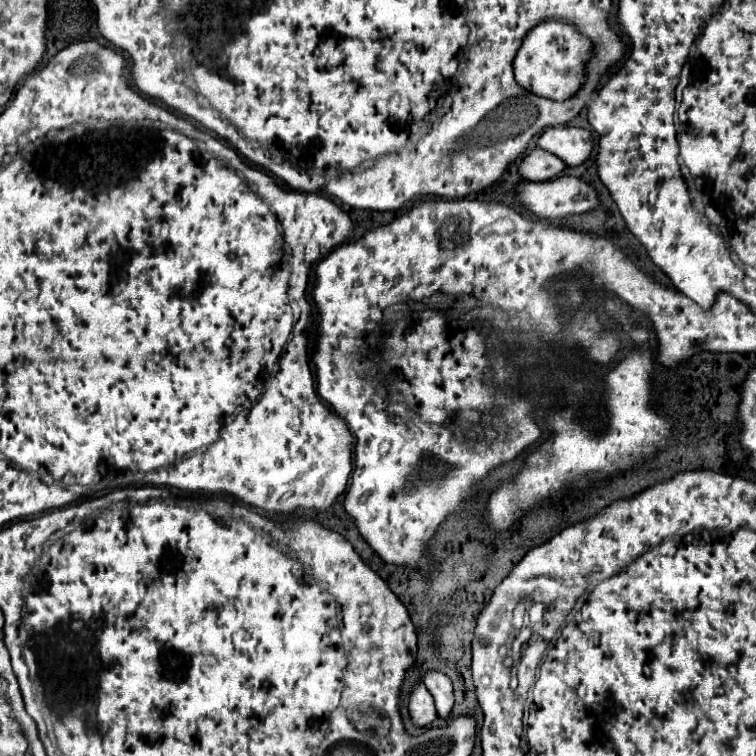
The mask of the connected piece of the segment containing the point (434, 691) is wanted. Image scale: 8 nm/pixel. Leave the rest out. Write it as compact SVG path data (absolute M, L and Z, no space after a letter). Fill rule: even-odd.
M430 670L422 676L424 686L428 688L428 692L434 696L436 702L436 710L440 718L448 718L452 706L454 706L454 694L452 694L452 682L446 674Z

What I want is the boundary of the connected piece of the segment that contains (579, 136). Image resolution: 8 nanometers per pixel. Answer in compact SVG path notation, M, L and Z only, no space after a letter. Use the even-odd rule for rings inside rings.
M548 128L538 138L538 148L558 156L566 166L578 166L592 152L592 134L584 128Z

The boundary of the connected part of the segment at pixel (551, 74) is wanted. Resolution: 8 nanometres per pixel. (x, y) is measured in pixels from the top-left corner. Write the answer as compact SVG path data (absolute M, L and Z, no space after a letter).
M544 20L544 24L538 24L532 34L526 36L522 48L516 54L516 82L532 94L552 100L566 100L582 86L584 66L590 56L588 52L592 52L592 44L580 32L576 32L576 28L562 24L560 20Z

